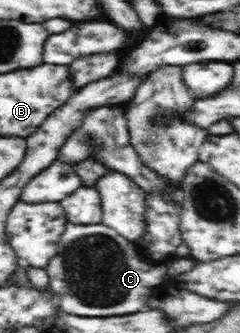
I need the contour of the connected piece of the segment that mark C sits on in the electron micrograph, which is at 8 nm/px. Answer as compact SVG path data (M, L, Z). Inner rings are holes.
M67 221L60 236L56 256L46 266L49 277L49 291L61 302L60 311L79 317L113 317L146 310L148 300L158 294L158 286L163 283L168 264L154 264L144 261L132 241L124 238L110 227L100 223L79 225Z

